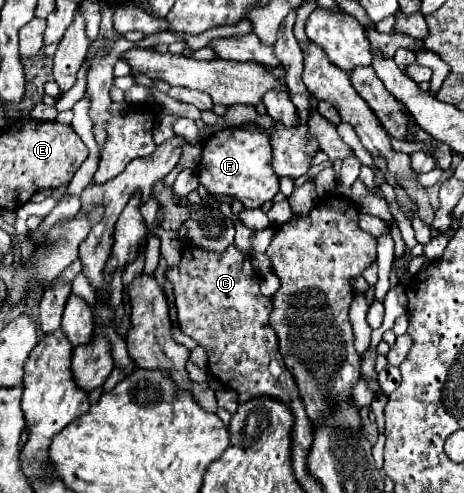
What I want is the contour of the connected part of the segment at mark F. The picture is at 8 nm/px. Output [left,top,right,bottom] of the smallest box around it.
[198,126,280,208]

